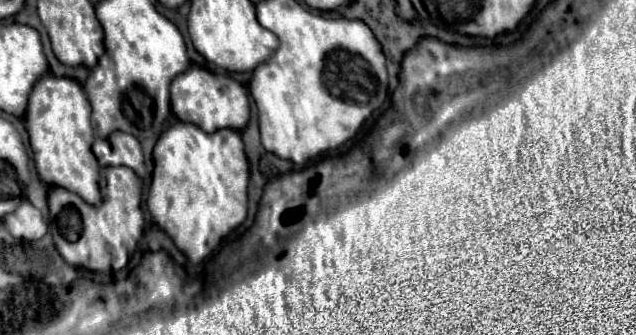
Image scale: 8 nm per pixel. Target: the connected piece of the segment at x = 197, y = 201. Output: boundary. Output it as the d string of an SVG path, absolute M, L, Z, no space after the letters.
M174 123L156 141L156 165L146 203L154 223L172 237L192 265L198 265L246 219L250 171L238 131L204 133L200 127L190 125Z

